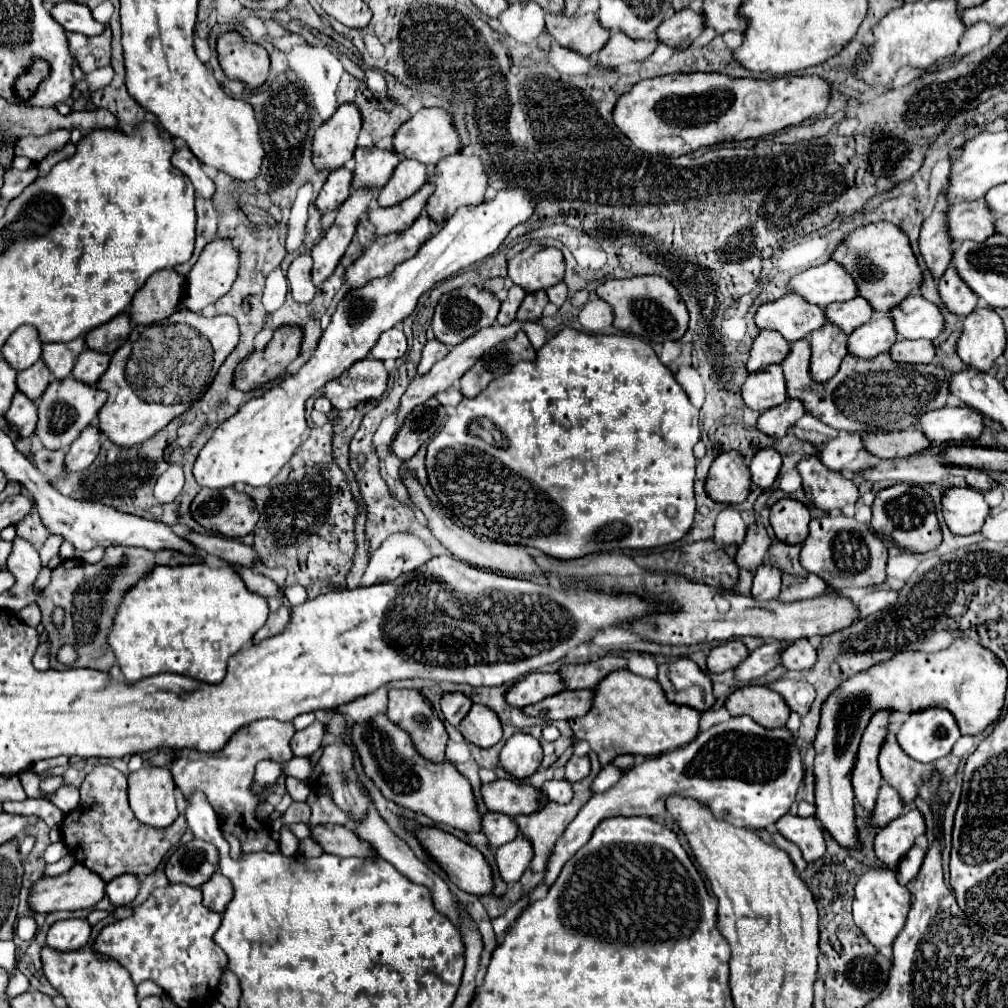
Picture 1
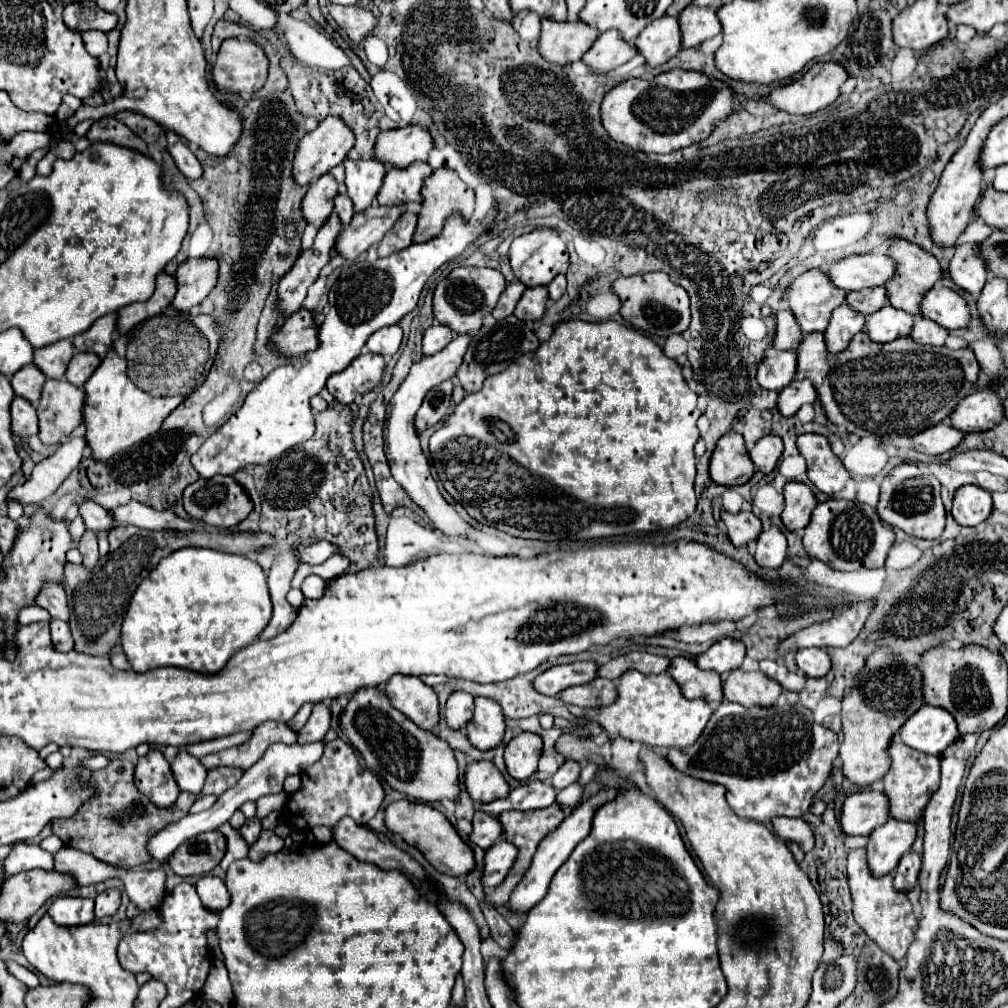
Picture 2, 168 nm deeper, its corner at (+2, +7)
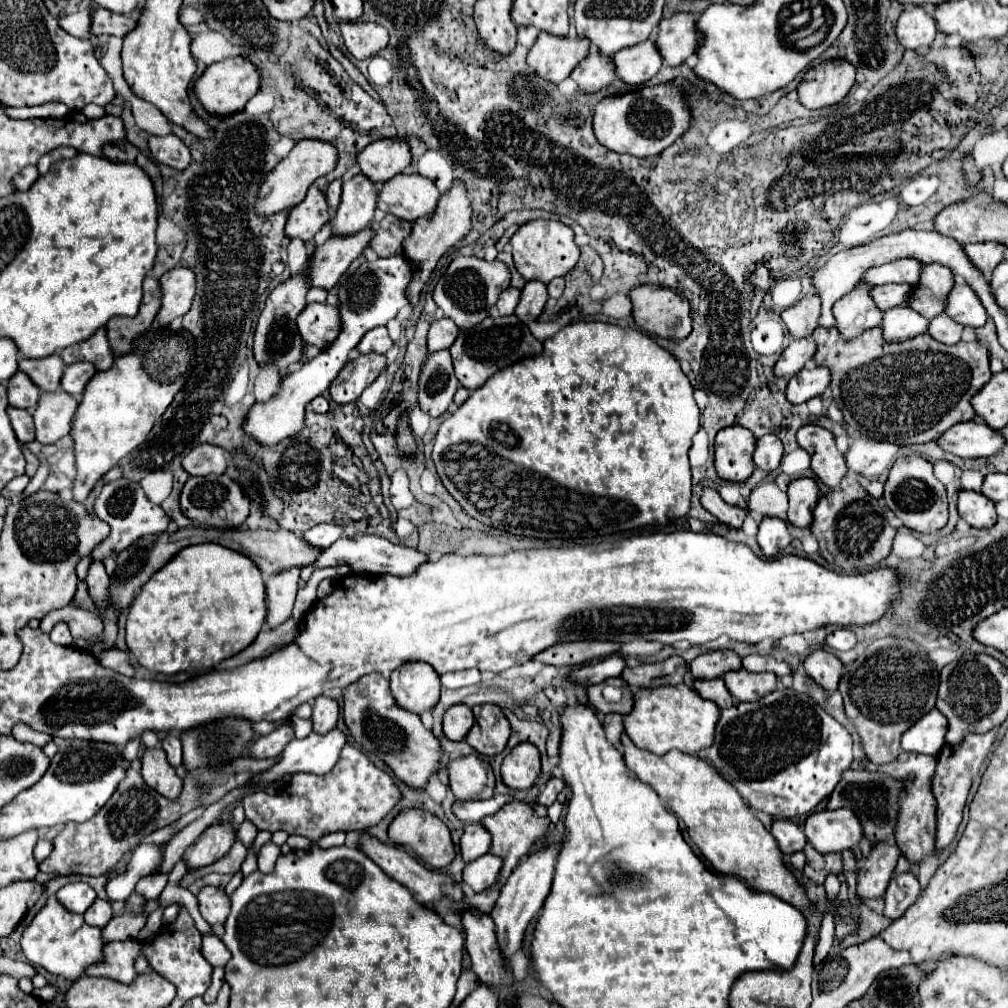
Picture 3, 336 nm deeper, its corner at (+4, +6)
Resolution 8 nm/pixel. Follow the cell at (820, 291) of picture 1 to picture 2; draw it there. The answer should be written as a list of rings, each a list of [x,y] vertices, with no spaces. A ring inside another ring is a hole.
[[[860,254],[830,264],[828,274],[838,288],[862,290],[870,286],[884,286],[890,278],[894,278],[896,266],[886,254]]]

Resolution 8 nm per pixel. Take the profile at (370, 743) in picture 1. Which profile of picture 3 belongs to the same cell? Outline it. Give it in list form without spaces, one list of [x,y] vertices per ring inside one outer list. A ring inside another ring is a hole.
[[[364,675],[360,683],[344,689],[344,723],[362,751],[382,759],[406,787],[422,789],[440,771],[442,749],[438,739],[422,725],[418,715],[394,703],[390,681],[384,675]]]

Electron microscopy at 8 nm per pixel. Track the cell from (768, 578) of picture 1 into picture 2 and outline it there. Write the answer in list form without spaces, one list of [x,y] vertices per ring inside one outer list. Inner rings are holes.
[[[776,526],[762,530],[754,558],[762,568],[780,568],[786,560],[786,536]]]

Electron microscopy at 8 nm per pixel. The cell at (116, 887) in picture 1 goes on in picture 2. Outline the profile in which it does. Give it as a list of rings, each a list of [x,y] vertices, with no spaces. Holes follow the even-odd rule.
[[[108,888],[96,896],[96,908],[94,916],[104,918],[104,916],[114,916],[116,910],[120,908],[120,890]]]

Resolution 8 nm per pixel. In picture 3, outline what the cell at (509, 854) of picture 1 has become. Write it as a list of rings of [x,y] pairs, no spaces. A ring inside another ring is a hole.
[[[490,851],[490,853],[478,857],[476,861],[468,863],[468,865],[464,867],[464,881],[466,881],[476,893],[480,893],[480,891],[484,891],[484,889],[488,889],[488,887],[492,887],[492,885],[496,883],[500,869],[502,869],[500,857]]]

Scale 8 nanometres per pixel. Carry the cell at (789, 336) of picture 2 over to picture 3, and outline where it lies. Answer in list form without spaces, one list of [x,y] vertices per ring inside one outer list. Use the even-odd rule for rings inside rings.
[[[808,295],[800,299],[796,305],[782,311],[782,319],[792,339],[812,337],[812,331],[818,325],[818,317],[820,317],[820,299],[816,299],[816,295]]]

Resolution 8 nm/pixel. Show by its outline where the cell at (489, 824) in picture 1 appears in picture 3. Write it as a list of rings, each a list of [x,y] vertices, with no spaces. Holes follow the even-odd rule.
[[[472,823],[464,829],[464,835],[460,839],[460,851],[466,863],[482,857],[484,853],[490,851],[490,833],[486,831],[486,827],[482,827],[482,823]]]

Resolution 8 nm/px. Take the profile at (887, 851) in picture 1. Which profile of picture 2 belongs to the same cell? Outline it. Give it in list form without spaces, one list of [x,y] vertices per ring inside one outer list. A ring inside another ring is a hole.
[[[888,818],[888,822],[876,828],[868,838],[868,868],[872,876],[886,876],[912,848],[912,842],[916,838],[916,826],[910,822],[898,822],[894,818]]]

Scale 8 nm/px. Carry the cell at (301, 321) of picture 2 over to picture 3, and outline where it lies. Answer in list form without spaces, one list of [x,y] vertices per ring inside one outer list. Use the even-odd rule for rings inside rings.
[[[326,303],[306,305],[296,323],[302,339],[318,349],[328,347],[328,343],[332,343],[332,339],[340,333],[340,317],[336,315],[336,307]]]

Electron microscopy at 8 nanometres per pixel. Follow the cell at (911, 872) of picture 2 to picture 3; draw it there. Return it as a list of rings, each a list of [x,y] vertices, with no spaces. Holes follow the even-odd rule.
[[[910,871],[894,875],[884,895],[884,901],[886,901],[884,915],[890,919],[898,919],[916,901],[920,891],[922,891],[920,883]]]

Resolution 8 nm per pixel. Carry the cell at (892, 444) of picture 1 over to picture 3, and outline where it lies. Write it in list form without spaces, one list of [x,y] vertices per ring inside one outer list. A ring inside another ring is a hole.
[[[966,421],[944,431],[936,443],[942,451],[958,457],[990,457],[1002,449],[1004,439],[982,421]]]

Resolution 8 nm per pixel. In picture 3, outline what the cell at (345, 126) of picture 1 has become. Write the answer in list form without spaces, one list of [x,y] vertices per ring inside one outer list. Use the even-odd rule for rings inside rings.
[[[302,139],[296,143],[296,147],[288,153],[286,159],[282,159],[274,171],[264,181],[264,187],[260,187],[260,199],[256,211],[262,215],[272,215],[280,209],[290,209],[298,205],[304,197],[308,187],[322,175],[328,175],[338,165],[338,149],[330,141],[322,139]]]

